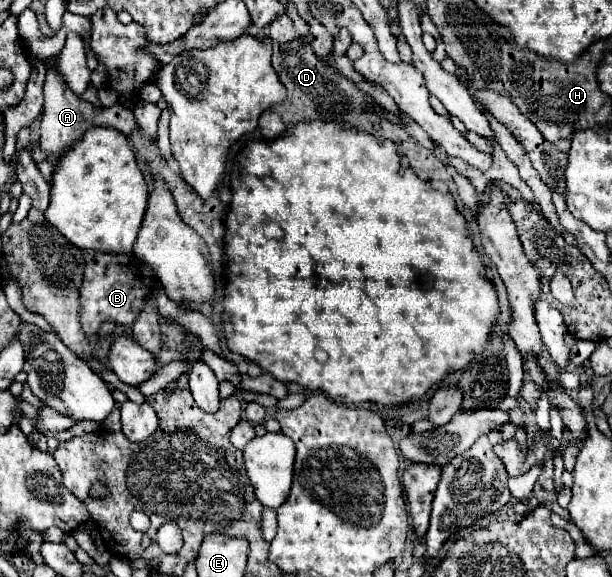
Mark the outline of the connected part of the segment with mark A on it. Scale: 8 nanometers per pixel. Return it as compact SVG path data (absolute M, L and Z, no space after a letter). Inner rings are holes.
M48 58L46 62L48 62L48 72L46 72L46 84L44 84L44 114L42 114L42 124L40 124L40 130L42 130L40 150L48 158L60 158L64 152L72 150L76 142L80 140L80 136L92 126L114 126L116 130L124 134L130 134L136 128L136 120L130 108L124 108L122 104L120 106L114 104L110 108L92 106L90 102L70 92L70 88L60 78L60 74L56 74L56 70L50 66L52 58Z

